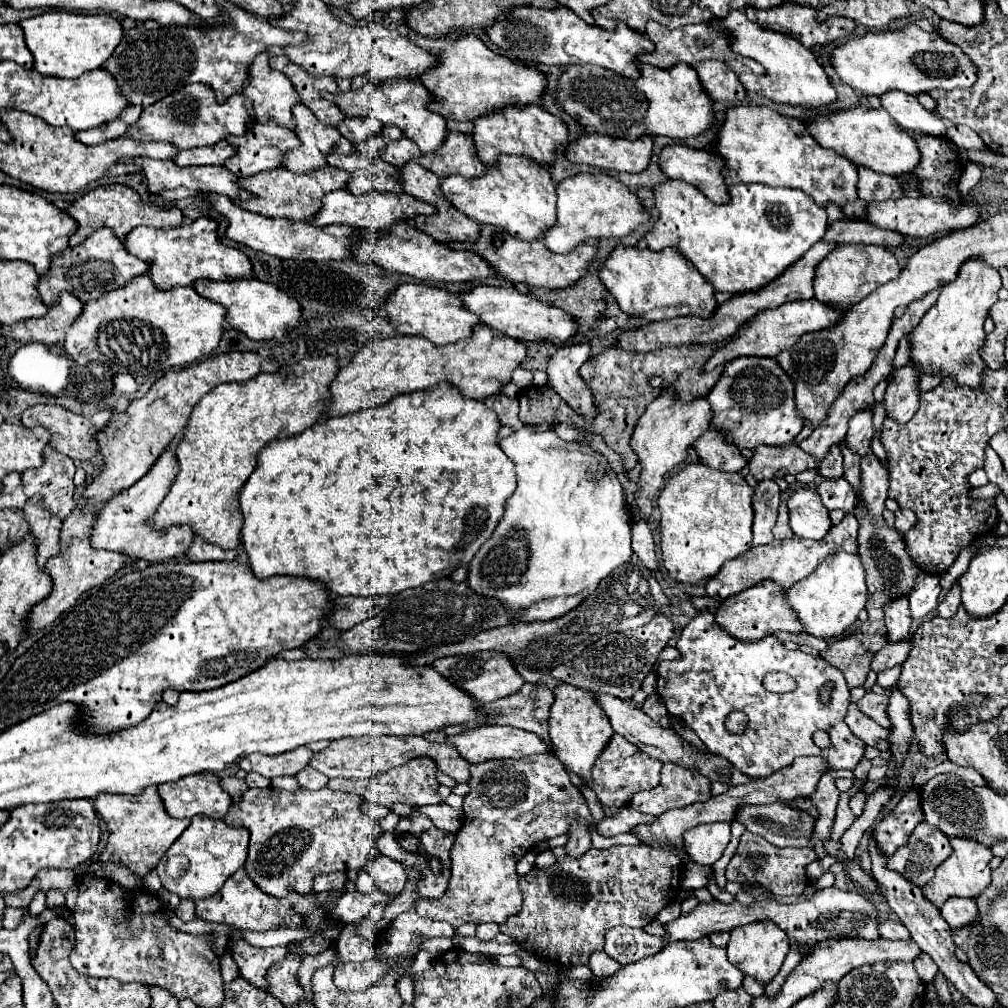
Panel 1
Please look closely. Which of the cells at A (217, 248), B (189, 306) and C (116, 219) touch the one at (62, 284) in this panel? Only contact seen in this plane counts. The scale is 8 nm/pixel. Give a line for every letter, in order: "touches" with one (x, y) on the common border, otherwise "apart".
A: touches (136, 256)
B: touches (114, 288)
C: touches (93, 232)

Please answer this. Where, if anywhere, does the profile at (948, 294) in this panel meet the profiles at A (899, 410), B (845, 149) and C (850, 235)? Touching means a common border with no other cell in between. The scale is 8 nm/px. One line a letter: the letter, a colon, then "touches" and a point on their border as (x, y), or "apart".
A: touches (916, 366)
B: apart
C: apart

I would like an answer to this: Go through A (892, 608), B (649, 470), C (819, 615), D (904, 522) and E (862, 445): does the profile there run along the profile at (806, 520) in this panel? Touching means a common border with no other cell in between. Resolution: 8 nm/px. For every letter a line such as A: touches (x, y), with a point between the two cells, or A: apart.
A: apart
B: apart
C: apart
D: apart
E: apart

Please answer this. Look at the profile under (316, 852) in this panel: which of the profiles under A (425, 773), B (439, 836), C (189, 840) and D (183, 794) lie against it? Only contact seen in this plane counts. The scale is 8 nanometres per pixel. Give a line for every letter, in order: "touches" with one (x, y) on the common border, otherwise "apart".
A: touches (347, 792)
B: touches (376, 843)
C: touches (248, 840)
D: touches (227, 810)

